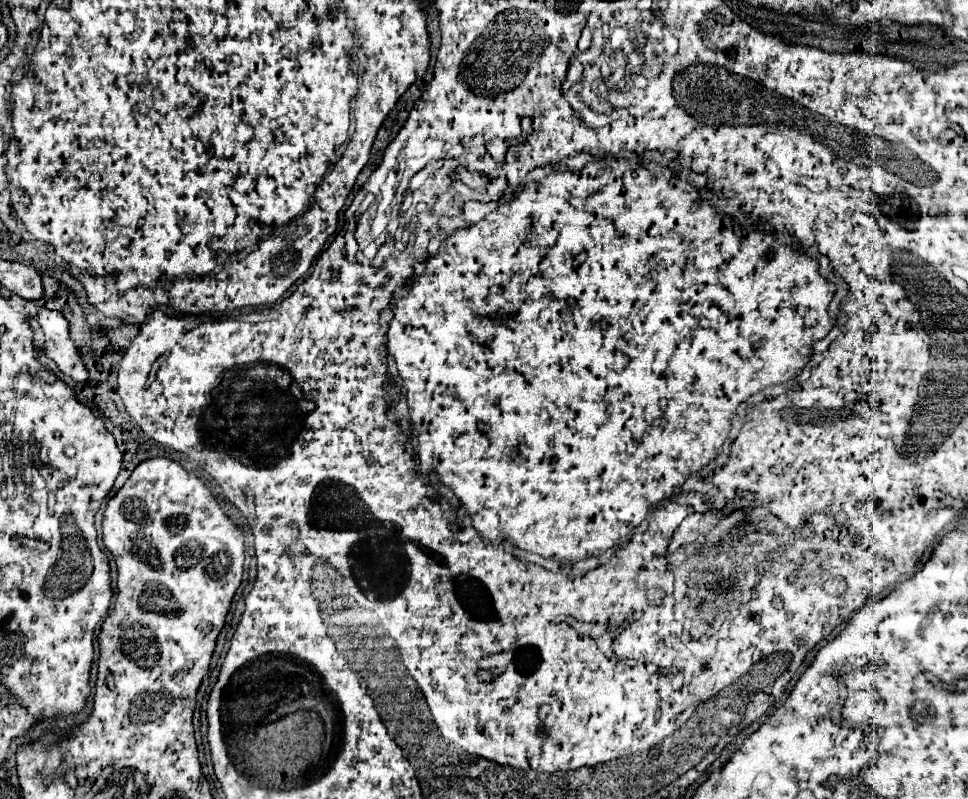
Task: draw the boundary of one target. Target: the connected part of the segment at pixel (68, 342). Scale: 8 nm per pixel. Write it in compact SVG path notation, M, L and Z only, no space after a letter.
M41 308L39 310L39 324L45 334L47 356L57 364L57 368L65 376L73 378L75 382L85 384L89 380L89 372L79 356L77 346L73 344L73 340L69 336L69 322L65 320L65 316L59 310Z

